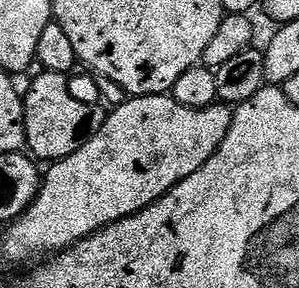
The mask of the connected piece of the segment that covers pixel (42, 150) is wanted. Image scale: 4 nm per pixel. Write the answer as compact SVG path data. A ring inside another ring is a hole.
M38 73L38 78L23 94L25 104L25 141L27 150L34 159L46 158L52 164L71 156L105 122L107 114L100 105L92 106L89 102L80 102L69 91L70 79L64 74Z

